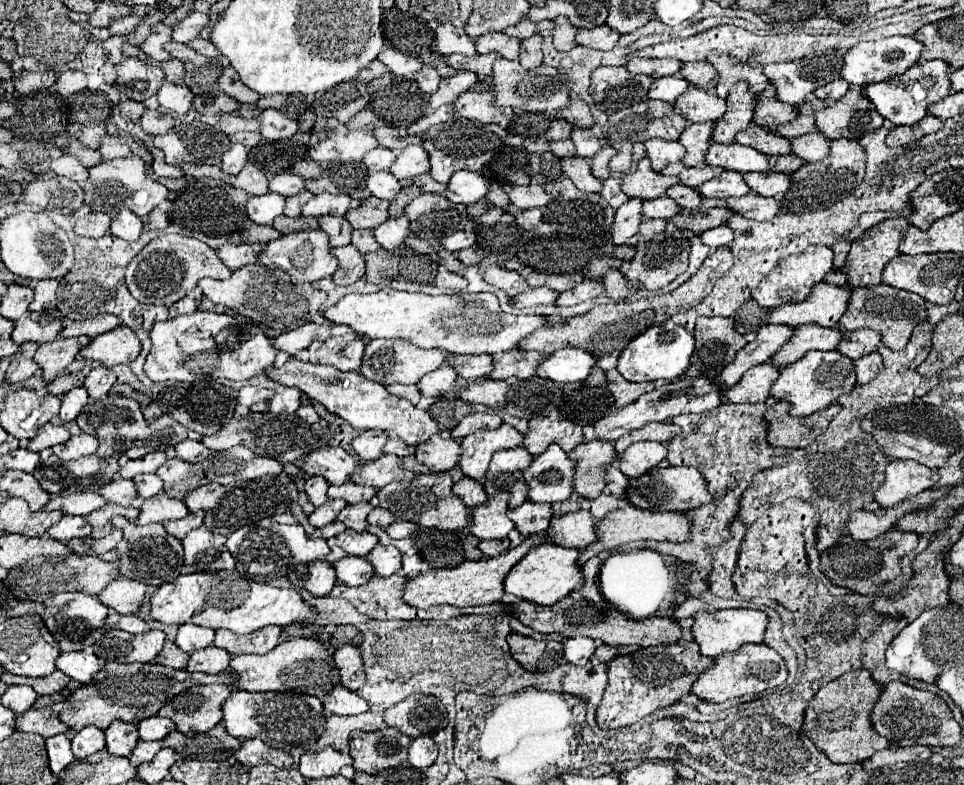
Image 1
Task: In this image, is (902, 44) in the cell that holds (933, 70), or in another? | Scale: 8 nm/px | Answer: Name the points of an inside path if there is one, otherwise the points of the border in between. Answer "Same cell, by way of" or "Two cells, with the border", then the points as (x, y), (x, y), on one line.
Two cells, with the border (865, 86), (896, 77), (897, 75), (903, 75), (905, 71), (911, 70), (911, 67), (920, 63), (923, 59)

